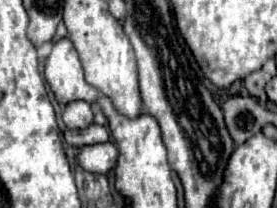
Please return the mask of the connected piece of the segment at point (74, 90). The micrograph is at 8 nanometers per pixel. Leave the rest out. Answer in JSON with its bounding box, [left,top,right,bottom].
[45,39,97,105]

